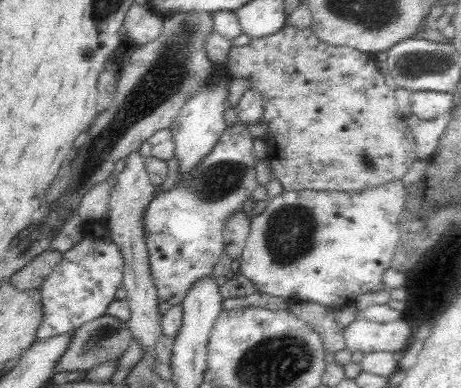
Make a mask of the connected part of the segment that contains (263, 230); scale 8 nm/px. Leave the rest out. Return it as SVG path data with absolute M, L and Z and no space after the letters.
M392 181L392 183L386 183L386 185L380 185L380 187L374 187L374 189L366 189L366 191L356 191L356 193L351 191L282 191L280 195L277 195L268 203L264 213L254 216L250 222L246 248L235 267L236 272L252 282L256 286L258 293L265 293L265 295L271 295L287 301L314 302L329 309L354 303L358 295L375 292L379 284L383 284L383 277L386 271L391 268L392 258L400 240L399 218L404 212L406 203L407 191L401 181Z

